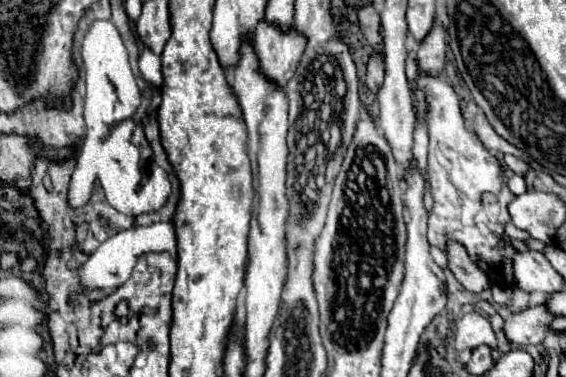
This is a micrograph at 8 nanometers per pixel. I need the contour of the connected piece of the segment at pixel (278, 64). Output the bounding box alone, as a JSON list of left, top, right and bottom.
[256,19,306,85]

